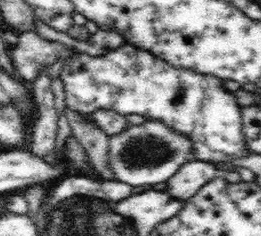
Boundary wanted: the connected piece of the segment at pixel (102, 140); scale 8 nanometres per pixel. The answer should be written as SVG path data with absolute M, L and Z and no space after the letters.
M66 109L66 116L71 126L71 132L74 138L80 142L84 148L88 162L94 166L94 172L101 180L116 180L114 174L106 166L106 156L108 156L108 138L102 129L96 126L94 121L87 122L81 119L80 113Z

